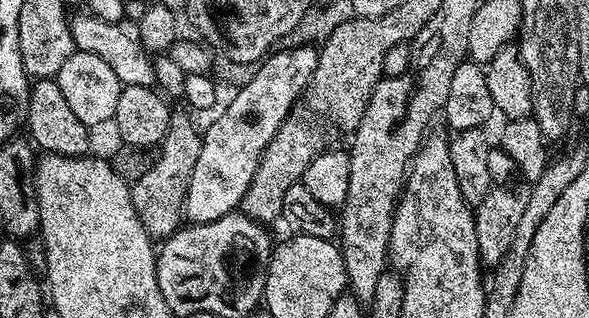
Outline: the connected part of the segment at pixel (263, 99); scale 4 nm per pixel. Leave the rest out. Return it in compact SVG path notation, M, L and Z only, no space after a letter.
M314 45L282 47L280 51L274 51L257 64L255 78L236 89L225 113L209 129L204 129L199 158L187 186L183 216L189 224L215 222L240 205L271 138L275 138L279 126L294 111L293 103L313 81L318 54Z

